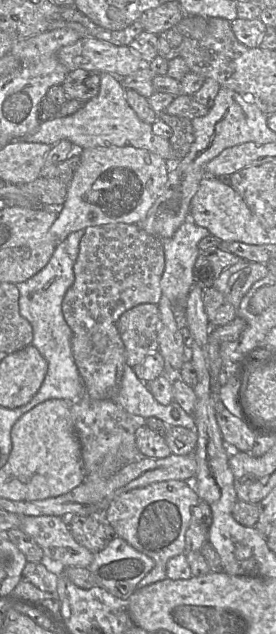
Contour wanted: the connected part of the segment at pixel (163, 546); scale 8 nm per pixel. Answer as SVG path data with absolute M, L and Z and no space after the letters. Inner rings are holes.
M168 480L156 482L142 488L136 488L114 497L103 514L103 521L110 524L117 535L129 543L137 551L154 560L154 568L138 583L137 589L147 587L167 578L167 562L174 556L183 554L185 536L189 528L192 509L200 502L200 498L192 481Z

